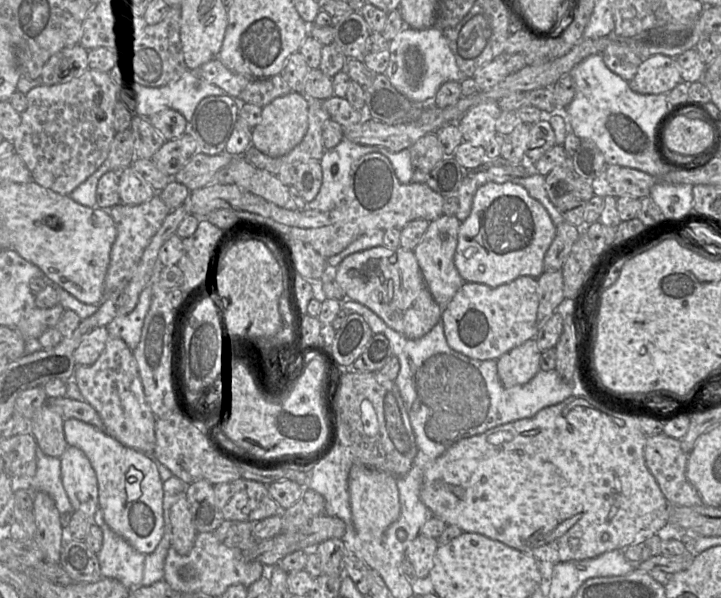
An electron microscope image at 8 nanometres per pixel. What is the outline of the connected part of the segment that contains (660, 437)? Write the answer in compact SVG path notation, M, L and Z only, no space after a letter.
M664 433L647 437L644 458L648 470L671 505L702 504L696 489L686 477L688 454L682 450L680 440Z

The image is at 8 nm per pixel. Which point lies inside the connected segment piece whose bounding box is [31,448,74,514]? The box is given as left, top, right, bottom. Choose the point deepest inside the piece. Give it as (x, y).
(47, 479)

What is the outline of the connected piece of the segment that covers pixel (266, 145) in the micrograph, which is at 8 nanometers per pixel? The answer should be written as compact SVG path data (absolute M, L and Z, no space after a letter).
M290 92L262 107L261 122L252 129L252 145L271 157L289 153L304 138L308 127L309 98Z

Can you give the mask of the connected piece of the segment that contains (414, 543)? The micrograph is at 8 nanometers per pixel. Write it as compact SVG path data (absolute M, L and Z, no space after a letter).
M419 534L410 541L405 551L405 558L412 565L418 578L428 577L434 565L434 556L439 547L436 538Z

